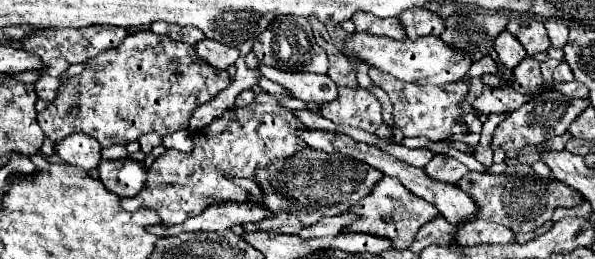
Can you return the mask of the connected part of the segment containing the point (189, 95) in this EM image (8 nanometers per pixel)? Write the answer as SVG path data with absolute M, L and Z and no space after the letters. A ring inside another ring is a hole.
M137 31L137 33L129 33L119 47L107 49L99 53L97 57L93 57L91 61L87 61L85 71L79 75L79 83L77 83L77 77L63 81L55 101L51 101L49 107L43 109L37 117L39 117L39 125L43 133L51 139L51 143L59 143L71 133L87 133L91 137L97 137L97 141L103 147L127 145L151 131L159 135L169 135L179 129L187 129L193 111L199 105L215 99L217 93L229 87L229 83L231 79L227 71L207 65L195 53L193 45L171 41L169 37L155 35L153 31ZM73 105L79 105L77 117L67 115L69 107Z

